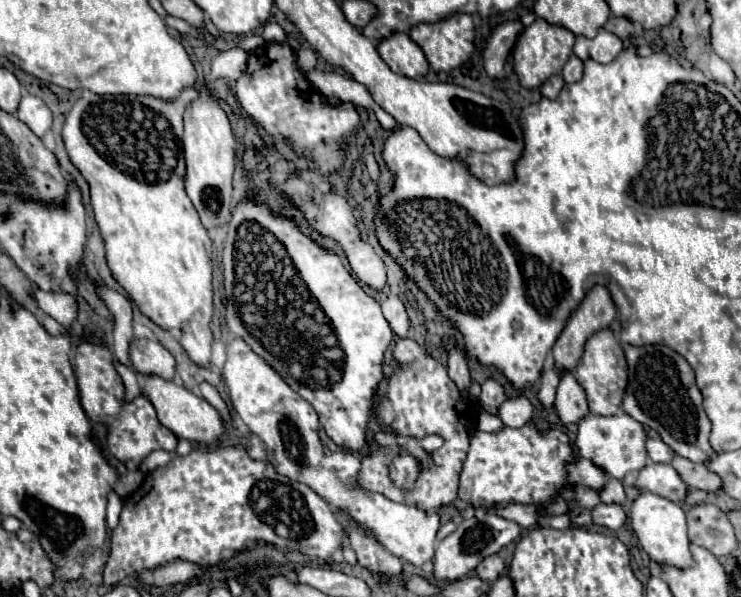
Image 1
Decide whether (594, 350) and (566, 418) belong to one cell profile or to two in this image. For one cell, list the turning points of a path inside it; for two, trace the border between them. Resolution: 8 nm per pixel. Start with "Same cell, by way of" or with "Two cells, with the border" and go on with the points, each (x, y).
Two cells, with the border (574, 371), (574, 375), (577, 379), (577, 382), (581, 384), (581, 386), (584, 388), (584, 391), (586, 392), (590, 413)

